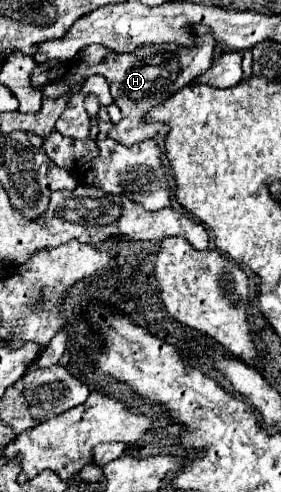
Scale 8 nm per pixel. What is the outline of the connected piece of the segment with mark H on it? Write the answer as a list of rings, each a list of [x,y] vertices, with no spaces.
[[[208,38],[208,42],[200,42],[196,50],[186,50],[184,46],[176,44],[154,44],[140,48],[136,54],[114,52],[104,46],[86,46],[76,54],[70,70],[74,74],[80,74],[80,84],[92,74],[102,74],[108,80],[114,104],[122,112],[122,120],[108,132],[108,136],[124,146],[132,146],[148,138],[156,138],[164,126],[160,122],[146,122],[144,116],[148,114],[148,110],[164,104],[166,98],[170,98],[176,90],[188,86],[194,78],[204,74],[212,66],[212,62],[214,42],[212,38]]]

